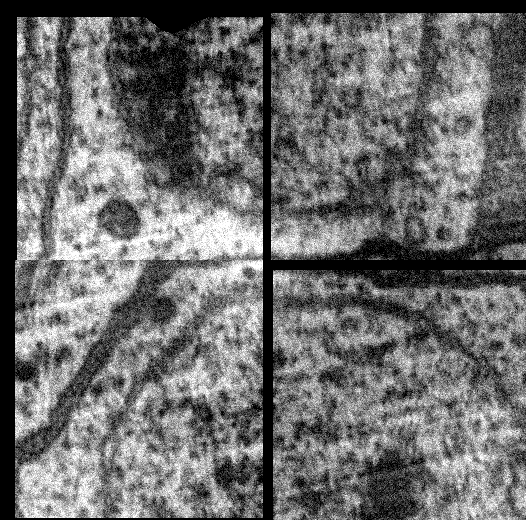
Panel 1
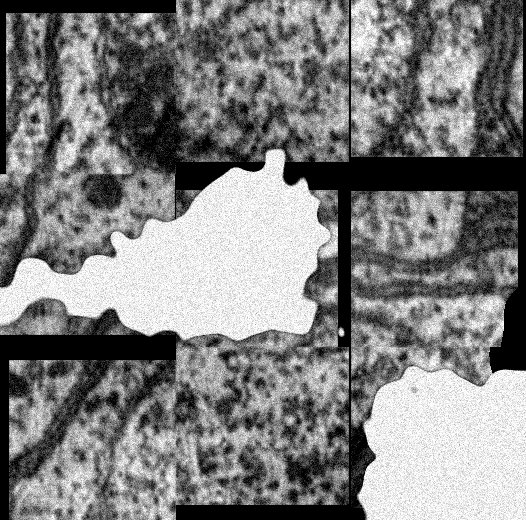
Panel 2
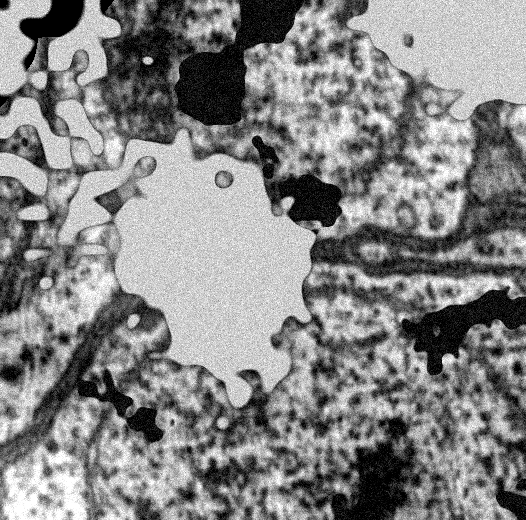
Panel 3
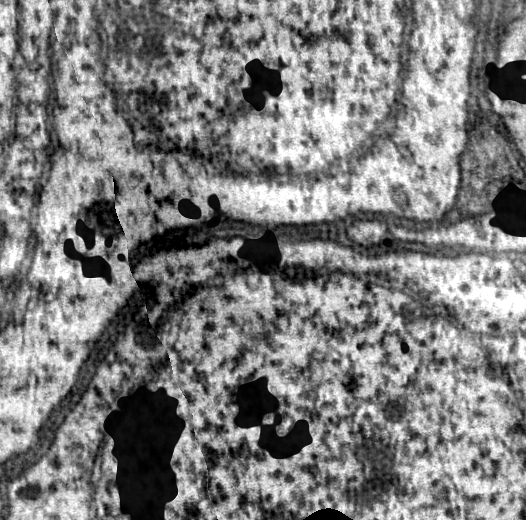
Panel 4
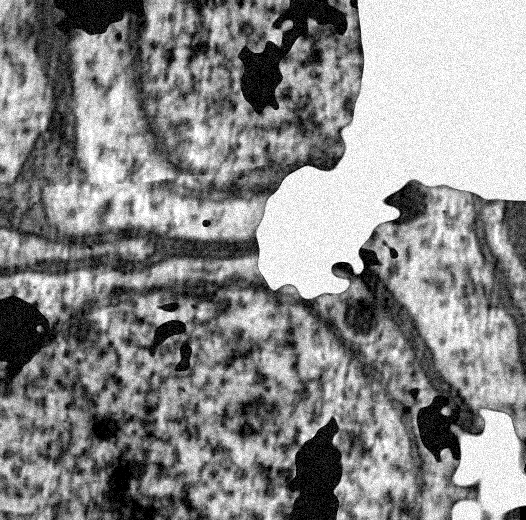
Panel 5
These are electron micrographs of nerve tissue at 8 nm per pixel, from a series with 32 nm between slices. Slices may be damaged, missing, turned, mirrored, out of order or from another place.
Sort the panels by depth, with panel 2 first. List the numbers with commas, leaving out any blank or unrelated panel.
2, 1, 3, 4, 5

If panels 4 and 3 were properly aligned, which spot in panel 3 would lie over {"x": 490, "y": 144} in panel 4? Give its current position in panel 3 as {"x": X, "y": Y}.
{"x": 495, "y": 161}

